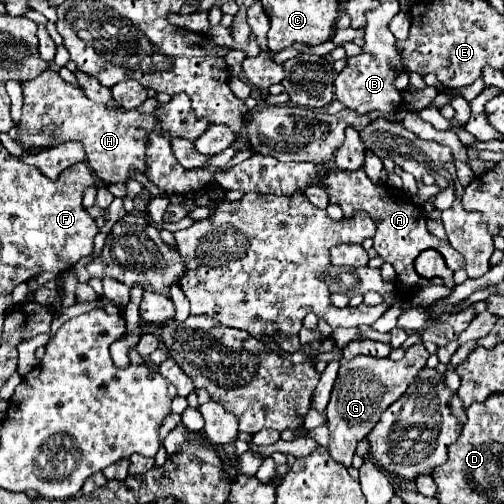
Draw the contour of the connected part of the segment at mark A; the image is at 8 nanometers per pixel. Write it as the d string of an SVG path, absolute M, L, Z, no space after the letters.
M357 169L353 173L345 173L345 171L333 171L329 175L325 175L321 179L321 187L327 189L329 193L329 201L331 203L339 203L343 207L343 216L345 218L352 217L355 211L363 209L371 215L371 219L375 221L377 225L377 233L373 237L373 249L377 251L377 255L391 263L393 269L397 271L397 291L403 295L403 297L409 297L411 295L411 289L413 287L427 287L427 285L433 285L433 283L443 283L443 279L435 277L435 279L425 279L421 277L415 267L413 267L413 261L417 259L417 255L425 249L437 249L443 257L445 257L445 263L451 271L457 271L461 267L465 267L465 261L461 265L461 253L457 253L449 241L443 241L435 235L431 235L425 227L425 215L421 211L419 205L415 205L411 201L409 195L405 195L403 191L395 189L395 187L389 187L389 185L375 185L371 183L371 179L365 175L363 169Z

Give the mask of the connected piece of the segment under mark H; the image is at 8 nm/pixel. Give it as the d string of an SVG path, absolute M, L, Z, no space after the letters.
M47 69L33 81L23 83L23 117L19 121L19 137L17 143L23 147L49 147L49 145L59 145L69 139L79 139L85 145L87 153L87 163L91 171L103 181L103 183L125 183L129 177L129 169L139 169L141 173L145 171L145 143L149 131L157 129L157 121L153 115L145 115L139 111L127 111L127 109L117 109L117 107L105 107L89 101L85 93L81 93L79 87L73 87L71 83L65 83L61 75L53 69Z

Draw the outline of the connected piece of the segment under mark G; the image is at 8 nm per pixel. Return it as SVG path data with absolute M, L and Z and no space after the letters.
M415 343L405 351L405 357L401 361L391 361L389 357L365 357L359 355L351 361L341 361L341 369L335 381L335 387L331 391L331 401L325 409L327 415L327 427L331 431L331 441L329 441L329 455L351 467L353 455L355 455L355 445L377 425L381 413L395 403L405 389L417 379L417 373L425 367L429 357L429 351L425 349L423 343Z

